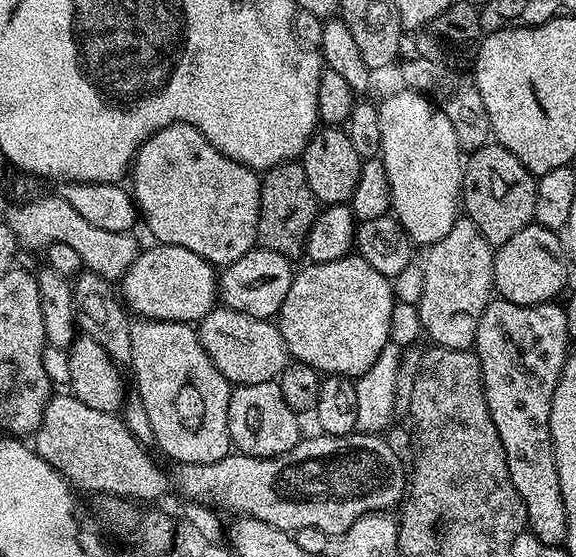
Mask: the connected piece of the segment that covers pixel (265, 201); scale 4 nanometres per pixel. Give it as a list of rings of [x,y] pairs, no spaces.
[[[299,160],[283,161],[281,165],[276,165],[273,169],[267,170],[259,178],[260,183],[260,214],[258,215],[258,231],[256,240],[261,246],[270,251],[278,251],[286,255],[289,259],[296,259],[304,253],[304,244],[308,242],[308,232],[314,223],[318,212],[318,202],[314,191],[306,183],[306,171]]]

